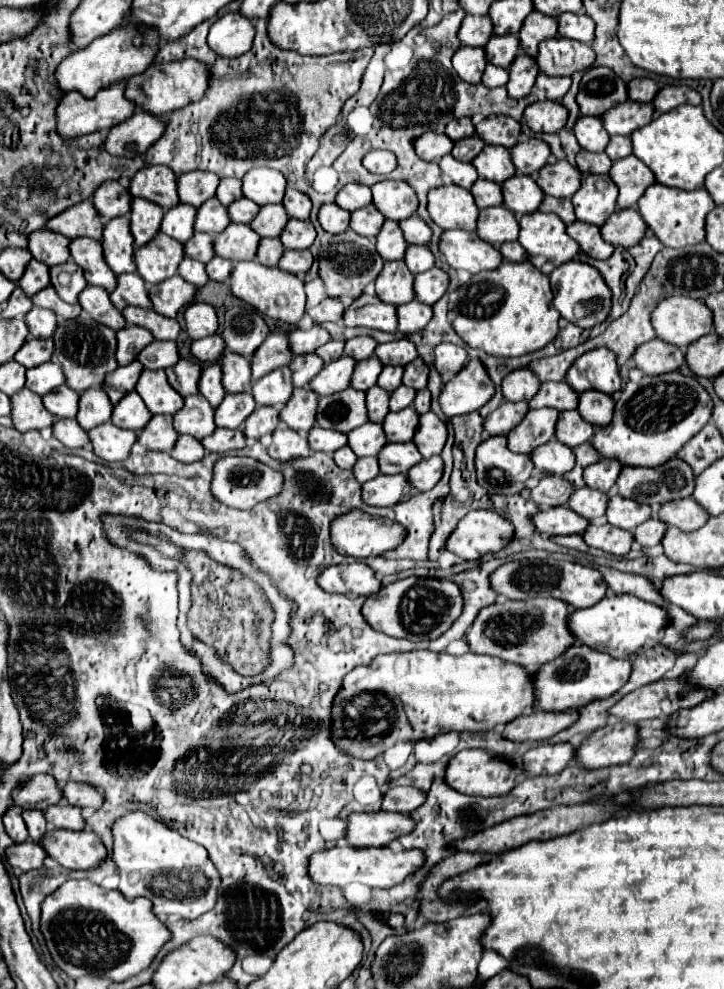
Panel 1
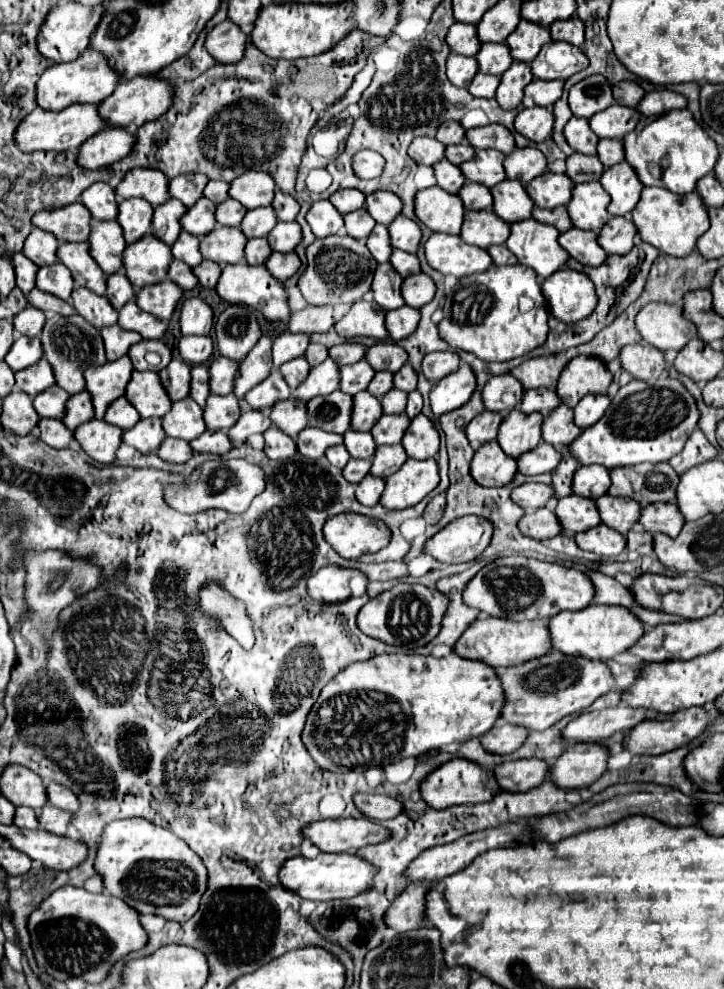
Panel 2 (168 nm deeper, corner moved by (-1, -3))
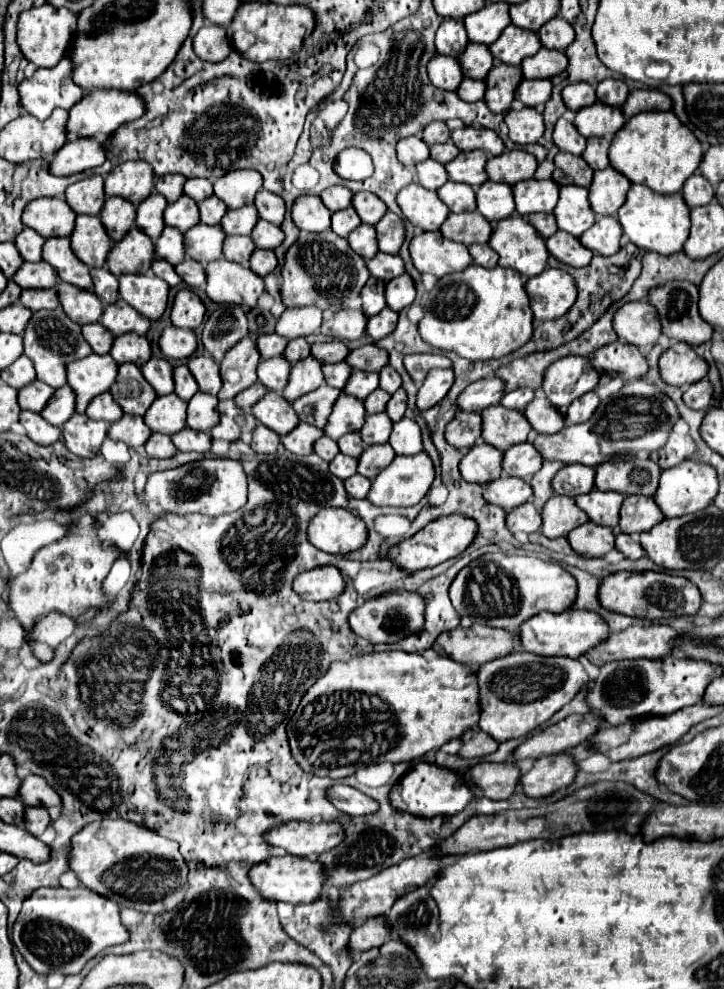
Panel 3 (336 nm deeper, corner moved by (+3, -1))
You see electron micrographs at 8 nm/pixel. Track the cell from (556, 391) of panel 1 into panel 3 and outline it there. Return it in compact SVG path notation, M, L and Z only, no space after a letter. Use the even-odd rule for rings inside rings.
M516 389L510 391L502 397L500 405L508 407L508 409L516 409L516 411L524 411L524 407L534 399L534 391L532 389Z

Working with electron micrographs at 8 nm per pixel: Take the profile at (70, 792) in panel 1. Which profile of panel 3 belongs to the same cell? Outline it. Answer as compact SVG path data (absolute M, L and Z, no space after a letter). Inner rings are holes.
M28 775L22 779L22 785L18 789L18 799L24 805L32 805L32 807L60 805L60 797L56 795L56 791L42 777L36 775Z

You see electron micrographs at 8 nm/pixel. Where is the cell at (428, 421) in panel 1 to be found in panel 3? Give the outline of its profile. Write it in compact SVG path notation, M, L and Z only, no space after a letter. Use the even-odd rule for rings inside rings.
M404 417L400 423L394 423L392 435L388 439L396 455L414 455L422 451L422 435L416 421Z

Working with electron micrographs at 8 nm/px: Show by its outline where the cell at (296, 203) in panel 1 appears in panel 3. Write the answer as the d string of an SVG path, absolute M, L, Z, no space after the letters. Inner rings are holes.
M260 189L260 193L256 193L256 201L254 201L256 209L258 209L258 217L272 223L272 225L280 225L286 213L286 205L282 201L282 197Z

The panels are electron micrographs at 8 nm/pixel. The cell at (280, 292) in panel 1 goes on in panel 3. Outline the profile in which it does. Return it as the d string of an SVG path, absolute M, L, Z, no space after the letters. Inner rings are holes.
M218 259L206 265L206 295L214 303L234 303L252 309L264 293L264 281L244 265Z

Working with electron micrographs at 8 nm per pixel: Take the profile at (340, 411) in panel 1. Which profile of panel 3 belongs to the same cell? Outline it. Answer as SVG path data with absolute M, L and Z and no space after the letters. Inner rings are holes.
M322 385L316 391L310 391L310 393L302 395L300 399L296 399L292 403L292 407L294 407L300 421L322 429L332 413L332 405L338 399L338 395L340 395L340 389Z

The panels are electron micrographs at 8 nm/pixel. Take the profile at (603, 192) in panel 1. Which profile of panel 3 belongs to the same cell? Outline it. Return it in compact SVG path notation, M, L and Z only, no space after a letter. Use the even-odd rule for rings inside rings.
M578 185L560 187L560 199L554 207L554 217L558 229L574 237L580 237L586 229L590 229L596 215L588 203L588 189Z

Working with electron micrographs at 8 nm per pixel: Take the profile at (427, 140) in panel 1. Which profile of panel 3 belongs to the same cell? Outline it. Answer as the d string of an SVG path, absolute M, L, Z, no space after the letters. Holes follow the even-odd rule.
M412 135L412 137L404 137L404 139L398 141L396 157L402 165L414 167L414 165L418 165L418 163L422 163L424 159L430 157L430 149L420 137Z

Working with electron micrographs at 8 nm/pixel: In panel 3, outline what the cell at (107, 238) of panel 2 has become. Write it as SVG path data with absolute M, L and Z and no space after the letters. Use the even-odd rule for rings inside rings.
M94 215L76 217L70 241L74 255L88 267L102 267L106 263L108 249L112 247L112 239L108 237L100 217Z

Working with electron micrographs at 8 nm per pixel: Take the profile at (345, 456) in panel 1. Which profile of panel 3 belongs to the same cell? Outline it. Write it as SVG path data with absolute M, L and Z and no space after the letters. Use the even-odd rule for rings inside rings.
M324 435L324 437L320 437L320 441L316 441L314 453L320 455L324 461L332 461L340 453L340 449L338 449L338 443L334 439Z

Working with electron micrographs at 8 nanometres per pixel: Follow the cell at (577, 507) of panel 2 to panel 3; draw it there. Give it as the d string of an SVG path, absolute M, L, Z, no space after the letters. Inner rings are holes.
M552 495L542 509L540 533L548 539L564 537L586 521L588 521L588 515L584 511L580 511L580 507L576 507L572 497Z

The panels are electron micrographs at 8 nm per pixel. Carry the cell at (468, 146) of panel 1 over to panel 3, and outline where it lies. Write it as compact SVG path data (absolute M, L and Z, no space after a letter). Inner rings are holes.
M446 141L442 145L432 145L430 147L430 157L436 159L438 163L442 163L442 165L446 165L448 161L452 161L458 153L460 151L458 151L458 147L452 141Z

